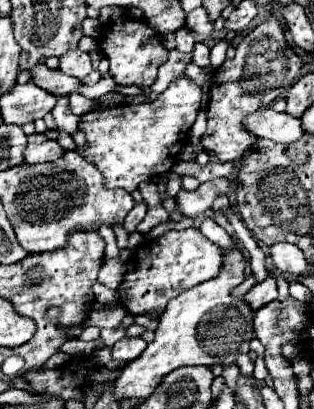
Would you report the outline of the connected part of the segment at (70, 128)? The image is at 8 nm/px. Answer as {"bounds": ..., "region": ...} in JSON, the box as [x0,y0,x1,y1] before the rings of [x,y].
{"bounds":[51,97,79,135],"region":[[[61,97],[57,99],[57,105],[53,107],[51,115],[55,119],[55,125],[57,125],[57,131],[65,131],[69,135],[73,135],[77,131],[77,123],[79,123],[79,117],[73,115],[69,109],[67,109],[67,97]]]}

